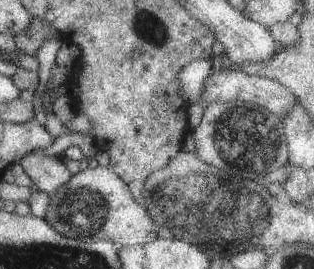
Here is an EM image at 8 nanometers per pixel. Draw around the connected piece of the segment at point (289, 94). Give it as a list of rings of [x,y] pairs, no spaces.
[[[234,67],[228,71],[211,72],[204,82],[199,100],[204,109],[212,103],[223,103],[228,100],[246,101],[250,105],[258,105],[263,109],[268,109],[280,118],[284,118],[291,111],[294,103],[298,103],[295,94],[280,82],[258,75],[247,75],[242,71],[235,70]]]

